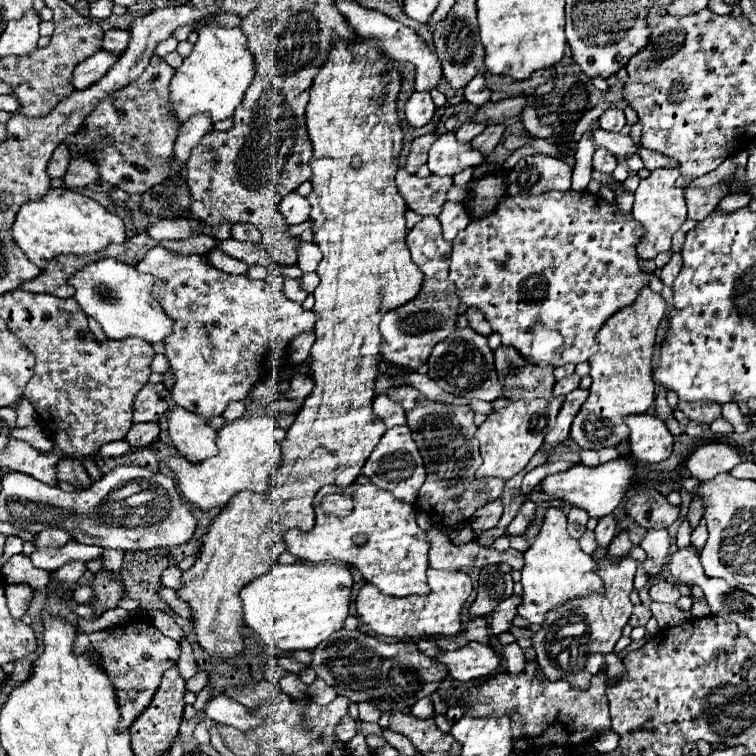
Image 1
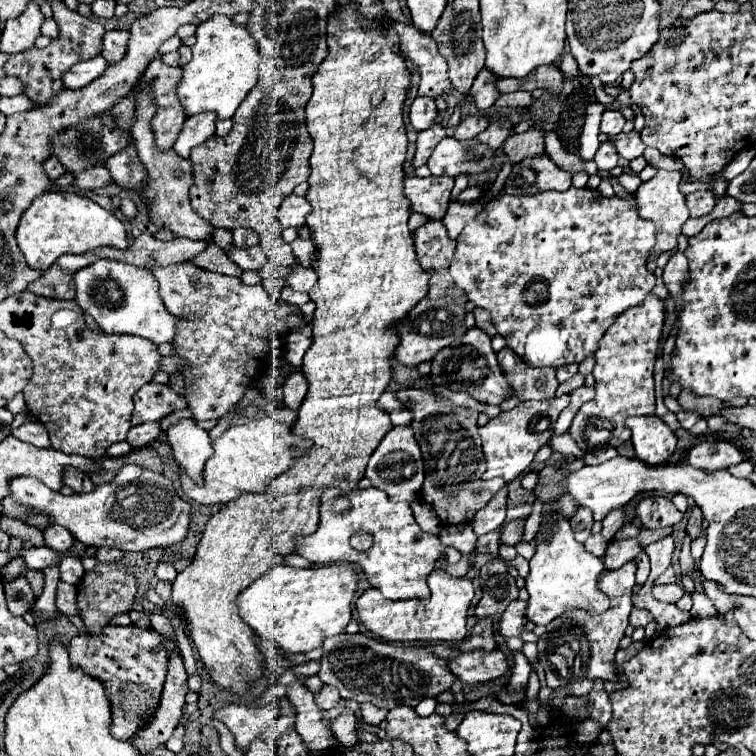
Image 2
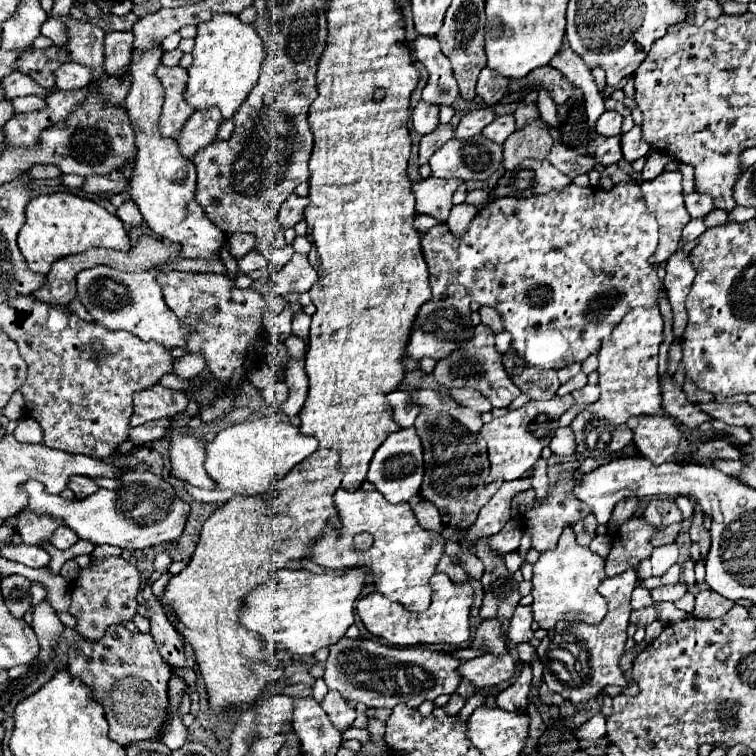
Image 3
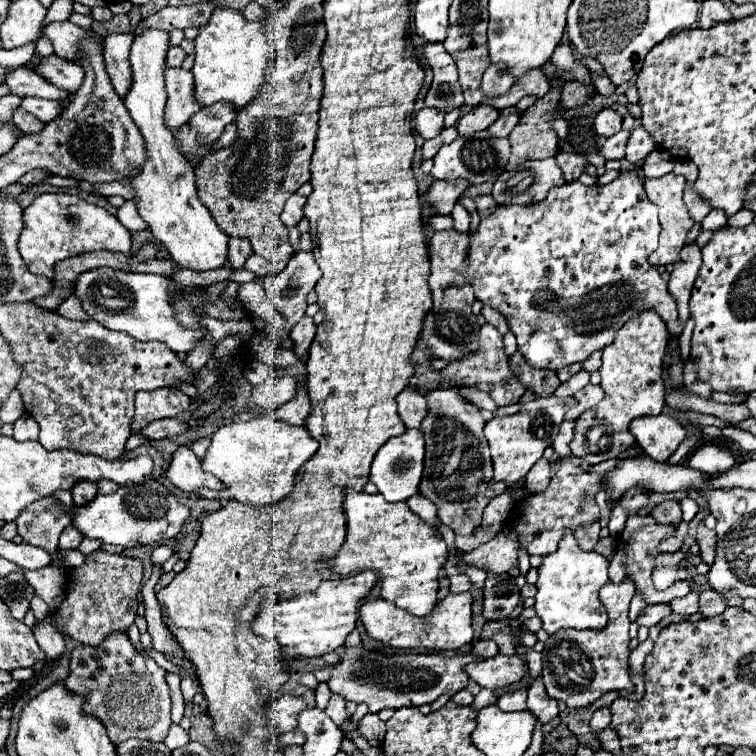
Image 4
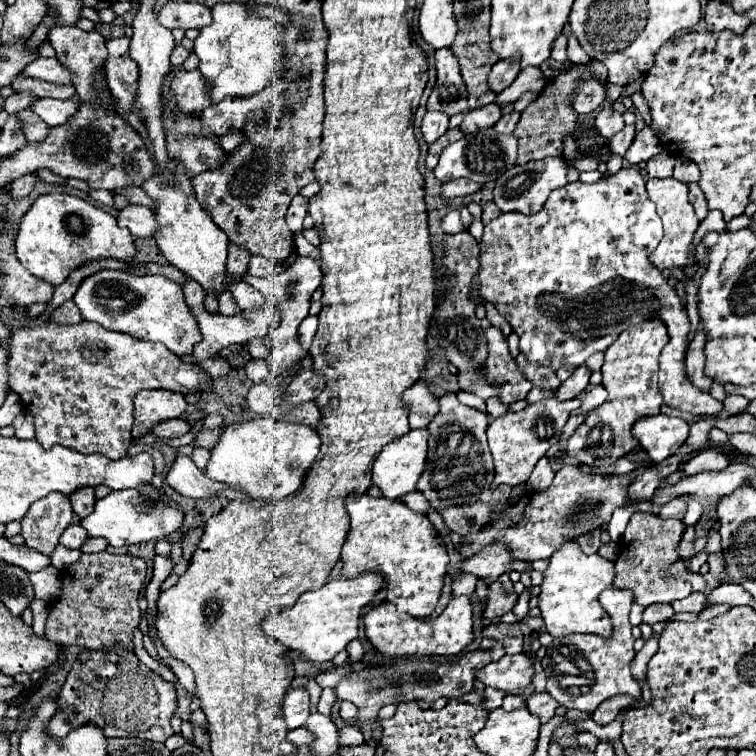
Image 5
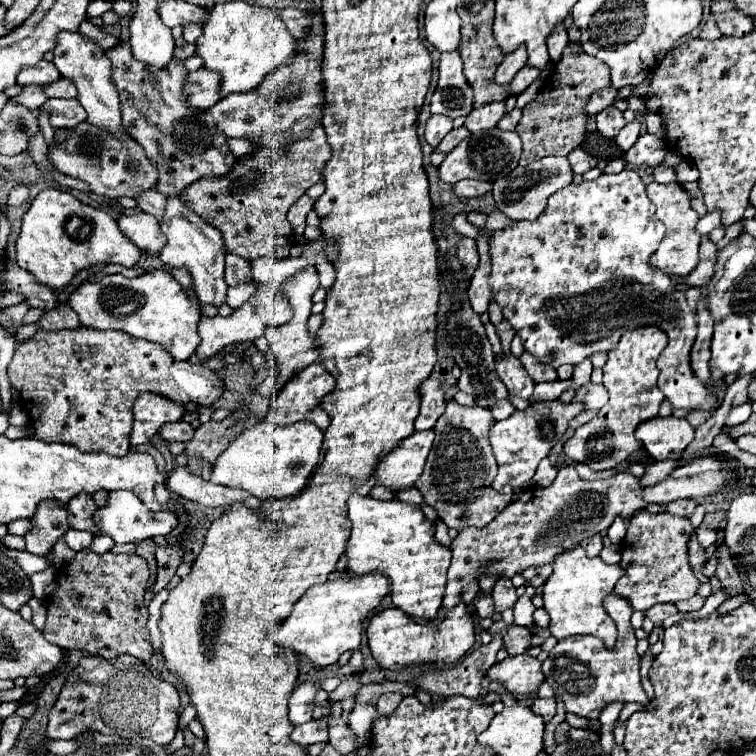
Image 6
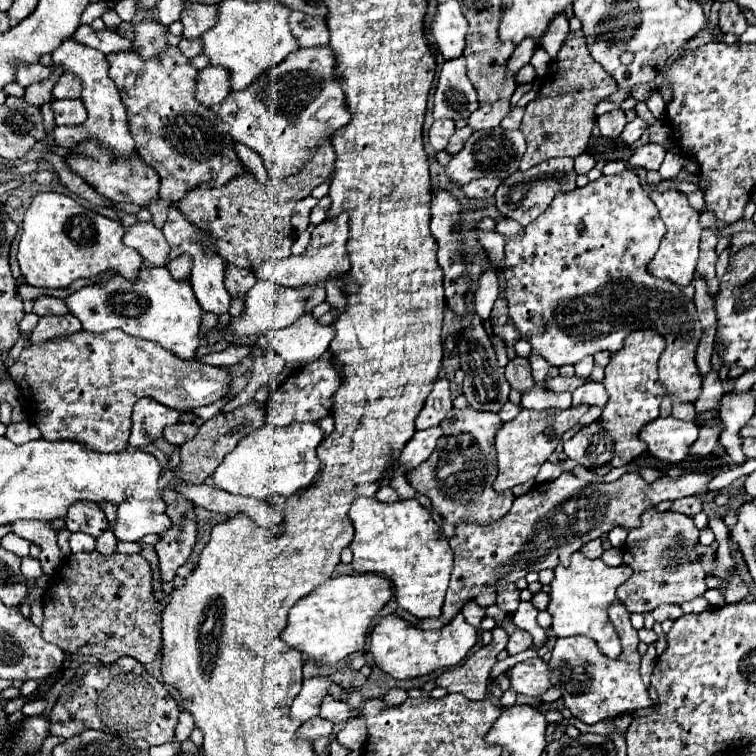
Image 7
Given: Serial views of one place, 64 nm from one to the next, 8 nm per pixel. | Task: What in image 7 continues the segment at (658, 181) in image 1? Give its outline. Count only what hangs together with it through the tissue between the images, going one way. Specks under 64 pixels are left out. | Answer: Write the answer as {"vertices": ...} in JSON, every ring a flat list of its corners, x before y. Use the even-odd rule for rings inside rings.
{"vertices":[[654,188,650,198,660,210,660,218,666,224,666,234,662,238,660,250,648,264,648,270,650,270,650,274,656,274,658,278,670,280,678,286,688,286,694,280,694,270,696,270,696,262,698,262,698,242,700,242,700,232,702,232,702,226,698,222,700,212,692,210,688,204,688,198,676,190,658,192]]}

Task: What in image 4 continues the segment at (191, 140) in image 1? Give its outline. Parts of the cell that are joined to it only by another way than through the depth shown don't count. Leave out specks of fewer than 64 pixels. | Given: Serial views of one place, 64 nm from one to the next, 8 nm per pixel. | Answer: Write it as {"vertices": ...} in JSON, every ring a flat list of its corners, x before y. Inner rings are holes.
{"vertices":[[212,104,196,112,188,124,198,130,198,134,204,138,206,144,212,146,224,132,224,128,236,122,236,114,238,108,228,108,228,104]]}

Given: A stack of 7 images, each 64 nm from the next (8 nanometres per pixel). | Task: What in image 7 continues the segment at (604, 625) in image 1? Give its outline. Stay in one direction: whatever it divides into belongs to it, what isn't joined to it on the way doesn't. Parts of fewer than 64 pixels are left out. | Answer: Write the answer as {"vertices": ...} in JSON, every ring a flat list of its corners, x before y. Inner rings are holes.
{"vertices":[[616,602,610,606,610,620,622,640,622,654,618,660,610,660,608,656,604,656,598,650,596,642,584,636,558,638,552,650,550,660,552,684,562,690,564,704,570,708,572,716,586,724,596,724,606,718,618,718,654,706,640,678,640,654,636,650,640,640,638,632,630,624,630,612,624,608,624,604]]}

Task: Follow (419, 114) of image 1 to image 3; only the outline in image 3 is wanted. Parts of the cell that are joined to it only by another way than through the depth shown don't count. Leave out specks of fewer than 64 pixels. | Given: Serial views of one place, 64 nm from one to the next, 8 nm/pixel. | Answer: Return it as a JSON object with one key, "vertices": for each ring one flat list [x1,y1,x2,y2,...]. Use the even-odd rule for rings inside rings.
{"vertices":[[420,102,412,112,412,120,414,120,414,130,418,134,422,136,430,134,440,124,440,108,436,104]]}

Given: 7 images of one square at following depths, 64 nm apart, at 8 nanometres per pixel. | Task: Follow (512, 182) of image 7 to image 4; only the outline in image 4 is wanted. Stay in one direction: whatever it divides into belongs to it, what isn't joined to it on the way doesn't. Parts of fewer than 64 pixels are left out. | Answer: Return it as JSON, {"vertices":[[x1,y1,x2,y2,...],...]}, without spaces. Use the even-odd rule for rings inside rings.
{"vertices":[[554,158,524,162,518,170,506,170,494,182,498,204,538,204,552,186,562,186,564,174]]}

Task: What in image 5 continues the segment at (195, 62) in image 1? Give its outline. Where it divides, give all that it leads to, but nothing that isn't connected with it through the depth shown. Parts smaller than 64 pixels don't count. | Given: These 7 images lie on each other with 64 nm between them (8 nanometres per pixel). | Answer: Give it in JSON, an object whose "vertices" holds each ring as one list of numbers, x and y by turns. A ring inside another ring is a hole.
{"vertices":[[240,2,216,4,212,8,212,24,202,28,200,36,194,40,194,54,200,58,198,70,212,84,212,102,220,102,228,96,246,98,260,92,270,76,284,68,282,26,272,18,256,16]]}

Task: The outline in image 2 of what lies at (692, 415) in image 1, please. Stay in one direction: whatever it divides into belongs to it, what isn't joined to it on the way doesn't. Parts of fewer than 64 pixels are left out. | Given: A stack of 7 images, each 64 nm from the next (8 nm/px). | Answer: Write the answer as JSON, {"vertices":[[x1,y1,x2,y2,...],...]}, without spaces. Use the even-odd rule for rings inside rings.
{"vertices":[[680,392,678,402,688,410,688,412,698,412,702,416,714,416,720,412,724,402,712,398,712,396,692,396,692,392]]}

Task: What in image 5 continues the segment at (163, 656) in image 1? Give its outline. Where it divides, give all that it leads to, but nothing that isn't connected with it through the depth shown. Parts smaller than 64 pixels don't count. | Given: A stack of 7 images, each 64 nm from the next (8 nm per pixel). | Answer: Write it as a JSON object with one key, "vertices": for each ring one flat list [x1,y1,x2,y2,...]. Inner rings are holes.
{"vertices":[[112,646,106,650,82,650,58,696,58,710,48,722,48,734,64,738,72,728,88,722,102,728,104,736,112,738,144,738,166,742,174,730,170,718,176,710,176,688,140,664,138,656]]}

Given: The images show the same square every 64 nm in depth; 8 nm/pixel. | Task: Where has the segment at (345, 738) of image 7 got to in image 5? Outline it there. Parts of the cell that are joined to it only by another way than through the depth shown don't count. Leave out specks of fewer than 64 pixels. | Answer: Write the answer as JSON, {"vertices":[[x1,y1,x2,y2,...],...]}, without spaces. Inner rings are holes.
{"vertices":[[472,650,462,654,458,662,452,664,442,664,442,662,426,662,420,658,408,658,400,662,392,662,390,666,380,666,380,668,362,668,358,672,356,680,342,678,338,682,336,696,340,700,348,700,358,706,358,722,372,722,378,718,378,710,384,704,390,702,434,702,438,698,458,698,474,690,474,680,476,680,476,670,488,666,492,662,490,650]]}

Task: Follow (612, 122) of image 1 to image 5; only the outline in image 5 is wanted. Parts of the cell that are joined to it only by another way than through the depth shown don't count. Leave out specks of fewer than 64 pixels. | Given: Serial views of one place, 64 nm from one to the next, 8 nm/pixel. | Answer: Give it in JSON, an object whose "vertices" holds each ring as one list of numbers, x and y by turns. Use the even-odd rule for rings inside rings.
{"vertices":[[606,104,598,116,596,116,596,130,604,136,604,138,612,138,614,134,618,134,624,128,624,118,620,112,616,112,610,104]]}

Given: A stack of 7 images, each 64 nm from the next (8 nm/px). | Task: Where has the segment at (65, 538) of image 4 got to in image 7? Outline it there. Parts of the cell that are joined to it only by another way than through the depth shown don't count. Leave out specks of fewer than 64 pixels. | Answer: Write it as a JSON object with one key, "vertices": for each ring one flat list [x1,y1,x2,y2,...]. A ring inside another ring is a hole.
{"vertices":[[74,532,70,536,70,550,72,552,92,552,96,548,96,538,88,536,88,534,80,534]]}

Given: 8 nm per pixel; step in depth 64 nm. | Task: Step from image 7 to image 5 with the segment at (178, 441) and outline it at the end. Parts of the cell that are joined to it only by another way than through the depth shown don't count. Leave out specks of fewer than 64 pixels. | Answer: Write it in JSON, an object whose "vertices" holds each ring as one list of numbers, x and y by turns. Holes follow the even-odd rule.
{"vertices":[[184,418,164,420,164,422,160,422,160,424,156,424,152,428,152,434,154,436,160,436,160,438,180,438,186,432,190,432,190,424]]}

